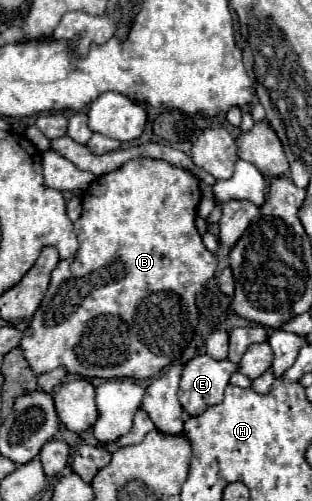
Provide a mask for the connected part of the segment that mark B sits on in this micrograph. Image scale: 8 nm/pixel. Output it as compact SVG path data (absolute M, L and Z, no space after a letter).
M130 159L120 169L92 181L82 195L82 215L74 223L80 247L72 259L60 261L52 271L46 297L20 343L36 375L66 365L78 375L150 379L180 359L198 323L196 293L216 271L216 257L202 245L194 225L200 199L198 181L162 159Z

